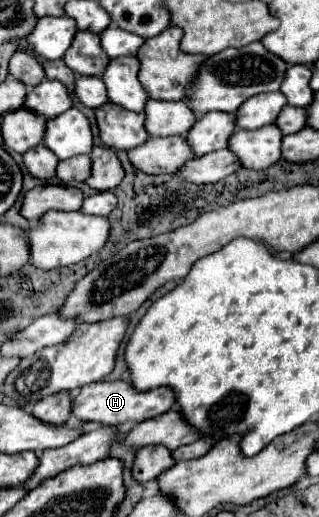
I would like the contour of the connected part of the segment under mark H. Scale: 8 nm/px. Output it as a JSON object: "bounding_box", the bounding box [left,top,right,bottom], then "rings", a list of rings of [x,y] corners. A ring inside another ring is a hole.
{"bounding_box":[72,380,176,426],"rings":[[[102,380],[102,382],[92,382],[88,386],[82,386],[80,392],[74,394],[72,400],[72,412],[80,422],[104,422],[110,426],[126,424],[126,422],[144,422],[152,416],[164,414],[170,408],[174,408],[176,394],[168,386],[160,386],[148,392],[138,392],[132,382],[128,380]]]}

